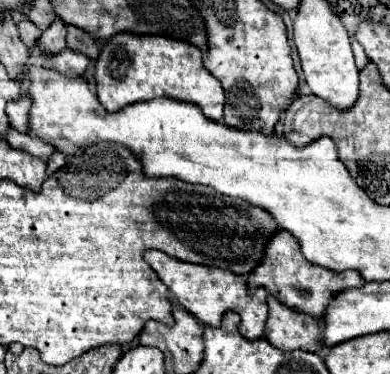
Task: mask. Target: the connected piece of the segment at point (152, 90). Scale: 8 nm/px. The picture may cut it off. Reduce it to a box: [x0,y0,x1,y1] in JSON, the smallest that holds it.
[95,32,225,122]

